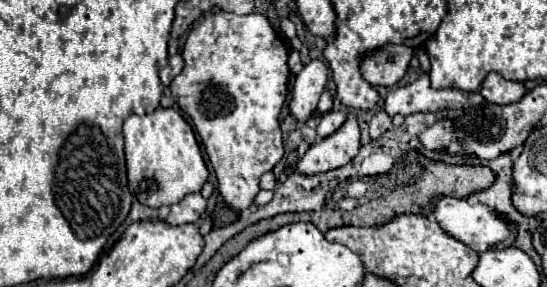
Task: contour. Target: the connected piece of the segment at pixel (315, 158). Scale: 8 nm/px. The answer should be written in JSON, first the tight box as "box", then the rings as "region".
{"box":[297,110,359,174],"region":[[[349,110],[345,124],[331,136],[315,142],[307,154],[299,160],[297,170],[303,174],[319,174],[333,168],[339,168],[355,158],[359,152],[359,124],[355,110]]]}

